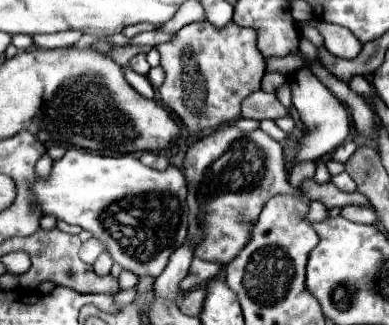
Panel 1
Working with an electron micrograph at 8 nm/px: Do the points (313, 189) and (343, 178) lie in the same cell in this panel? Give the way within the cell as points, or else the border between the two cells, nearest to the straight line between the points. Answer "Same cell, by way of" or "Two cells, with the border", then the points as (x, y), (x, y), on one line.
Two cells, with the border (331, 182), (334, 185), (337, 185), (338, 189), (341, 189), (342, 191), (348, 193), (353, 193), (357, 190)

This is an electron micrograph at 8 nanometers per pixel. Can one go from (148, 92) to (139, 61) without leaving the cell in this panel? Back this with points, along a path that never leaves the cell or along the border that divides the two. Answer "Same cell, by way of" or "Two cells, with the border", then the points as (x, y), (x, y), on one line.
Two cells, with the border (129, 66), (136, 73), (147, 76)

